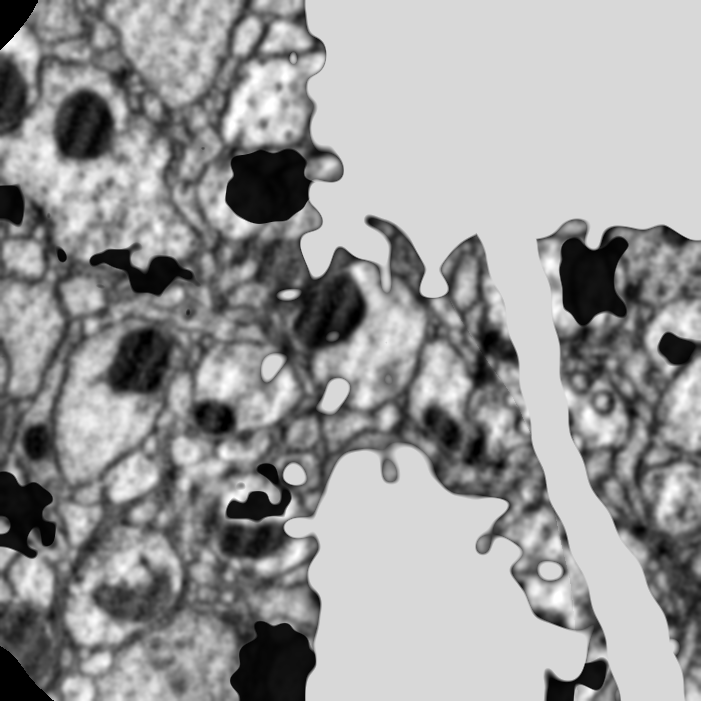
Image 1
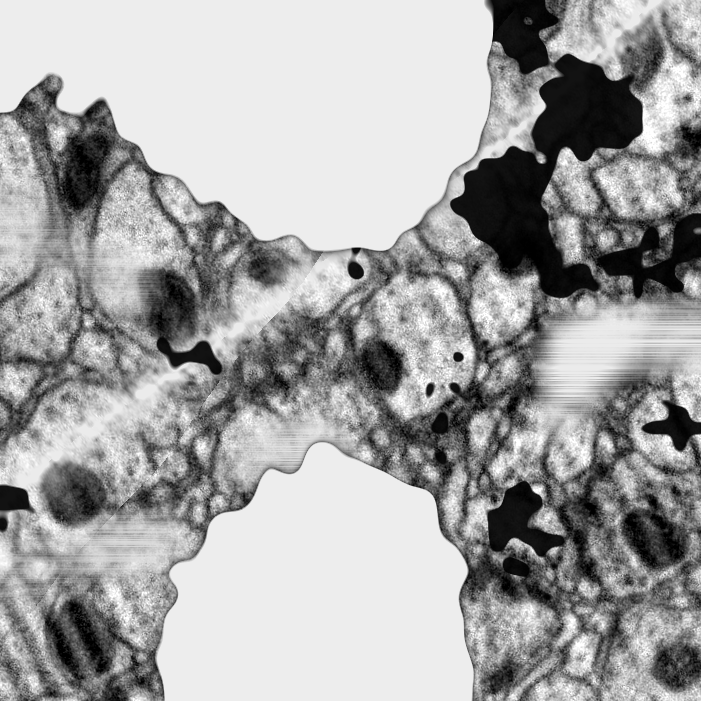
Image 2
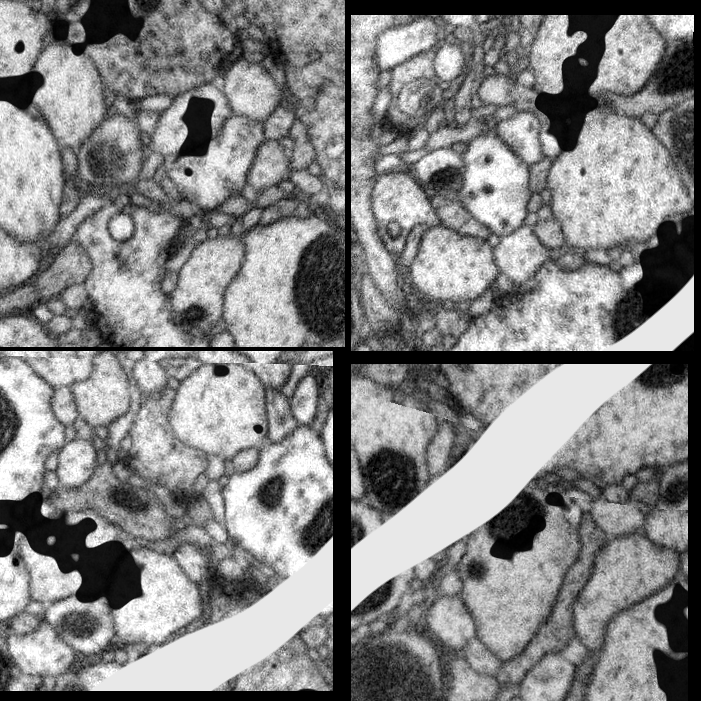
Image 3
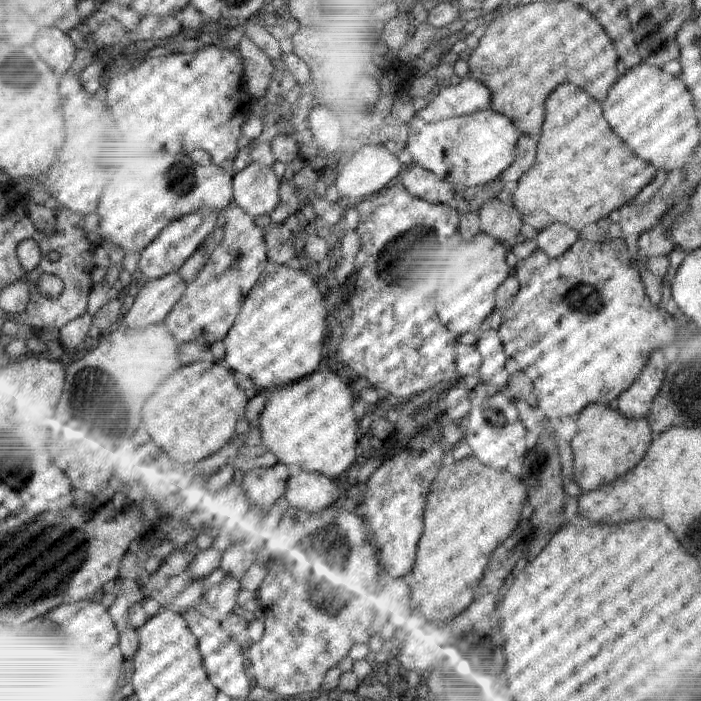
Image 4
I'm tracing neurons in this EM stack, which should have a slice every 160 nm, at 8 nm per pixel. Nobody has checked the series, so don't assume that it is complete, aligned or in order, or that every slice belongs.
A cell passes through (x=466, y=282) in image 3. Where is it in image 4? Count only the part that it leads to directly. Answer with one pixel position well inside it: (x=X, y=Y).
(x=474, y=269)

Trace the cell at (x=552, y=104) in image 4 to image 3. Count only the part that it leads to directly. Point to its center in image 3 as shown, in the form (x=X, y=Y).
(x=614, y=180)

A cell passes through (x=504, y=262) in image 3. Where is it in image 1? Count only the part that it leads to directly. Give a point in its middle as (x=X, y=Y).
(x=207, y=145)

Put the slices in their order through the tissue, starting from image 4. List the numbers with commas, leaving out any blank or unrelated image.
4, 2, 1, 3

